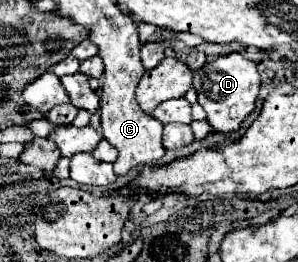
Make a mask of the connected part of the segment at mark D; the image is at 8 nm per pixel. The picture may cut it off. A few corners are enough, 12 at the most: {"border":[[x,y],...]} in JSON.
{"border":[[216,57],[194,73],[212,129],[236,131],[260,89],[256,63]]}

